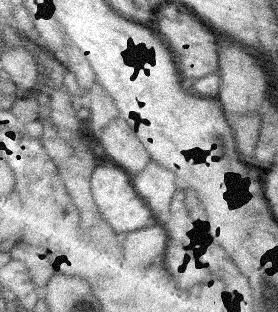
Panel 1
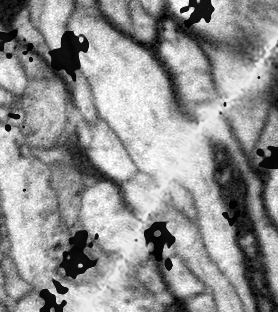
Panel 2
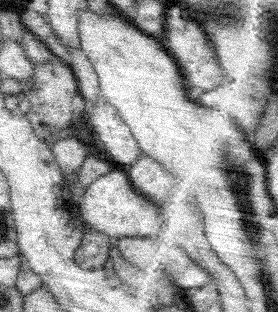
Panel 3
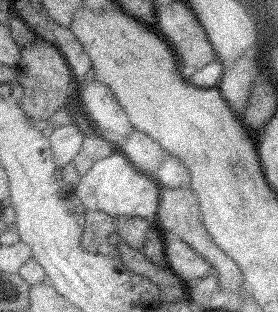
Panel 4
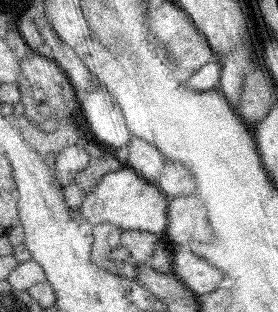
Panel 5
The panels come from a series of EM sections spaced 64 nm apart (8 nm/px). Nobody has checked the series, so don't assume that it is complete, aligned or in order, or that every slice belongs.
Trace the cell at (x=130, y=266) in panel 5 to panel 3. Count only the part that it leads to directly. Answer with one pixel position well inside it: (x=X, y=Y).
(x=92, y=255)

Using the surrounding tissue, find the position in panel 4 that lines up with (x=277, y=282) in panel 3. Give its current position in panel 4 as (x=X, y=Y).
(x=277, y=269)

